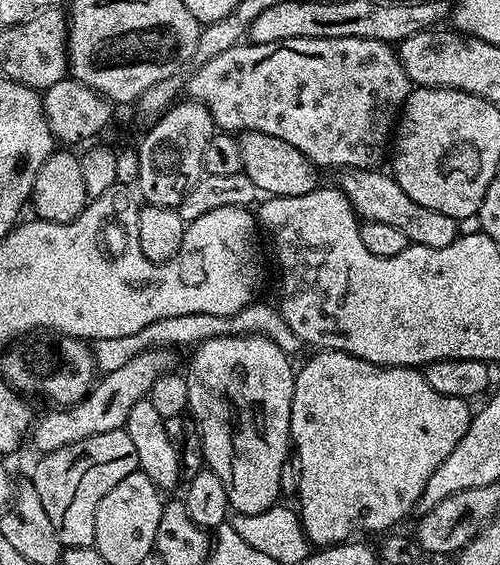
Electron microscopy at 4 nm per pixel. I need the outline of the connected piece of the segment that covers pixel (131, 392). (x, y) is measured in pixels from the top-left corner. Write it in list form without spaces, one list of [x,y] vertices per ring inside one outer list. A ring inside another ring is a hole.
[[[150,349],[146,353],[134,355],[130,363],[118,367],[118,371],[103,374],[88,390],[83,401],[67,407],[53,408],[53,413],[45,417],[37,416],[30,430],[30,445],[37,449],[37,454],[53,453],[70,443],[90,439],[90,435],[102,435],[106,431],[124,428],[134,403],[145,400],[154,387],[154,379],[173,368],[171,352],[168,349]]]

